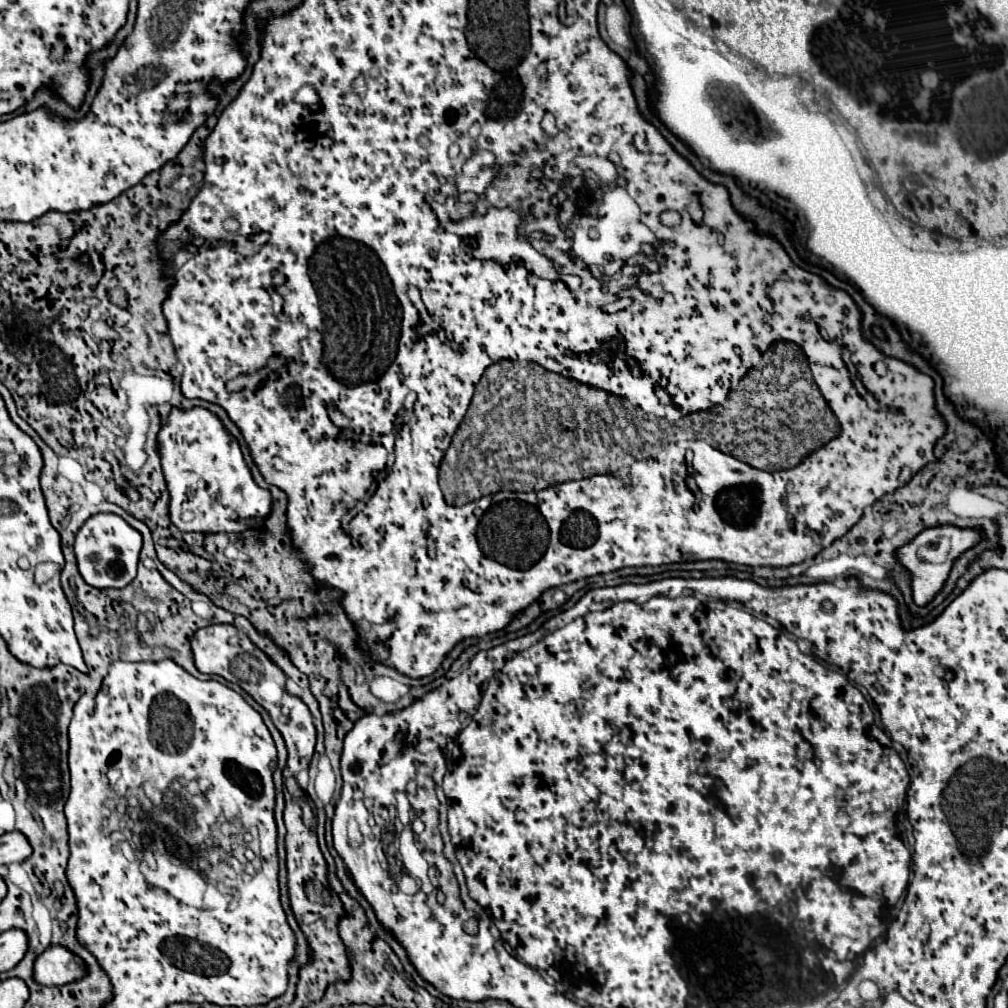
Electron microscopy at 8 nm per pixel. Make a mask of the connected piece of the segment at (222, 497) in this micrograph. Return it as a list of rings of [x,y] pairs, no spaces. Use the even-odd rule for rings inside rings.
[[[171,408],[167,422],[157,432],[157,450],[161,454],[161,470],[169,492],[169,520],[173,526],[177,526],[181,532],[201,532],[201,534],[243,534],[245,530],[261,530],[259,524],[263,524],[265,516],[271,514],[273,502],[271,492],[263,490],[255,484],[251,470],[247,468],[239,442],[231,436],[223,426],[223,422],[205,408]],[[189,510],[195,514],[191,522],[181,520],[181,512]]]

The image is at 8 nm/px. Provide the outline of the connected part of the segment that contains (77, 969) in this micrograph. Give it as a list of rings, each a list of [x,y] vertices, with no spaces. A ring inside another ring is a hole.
[[[49,946],[35,958],[33,978],[37,984],[63,986],[81,978],[81,974],[85,974],[81,958],[73,958],[73,954],[69,954],[63,946]]]

